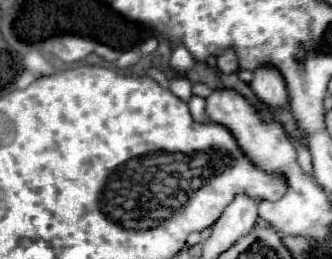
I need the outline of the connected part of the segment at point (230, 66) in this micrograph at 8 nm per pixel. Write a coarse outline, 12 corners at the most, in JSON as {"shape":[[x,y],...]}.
{"shape":[[234,48],[218,56],[220,72],[236,72],[238,54]]}

